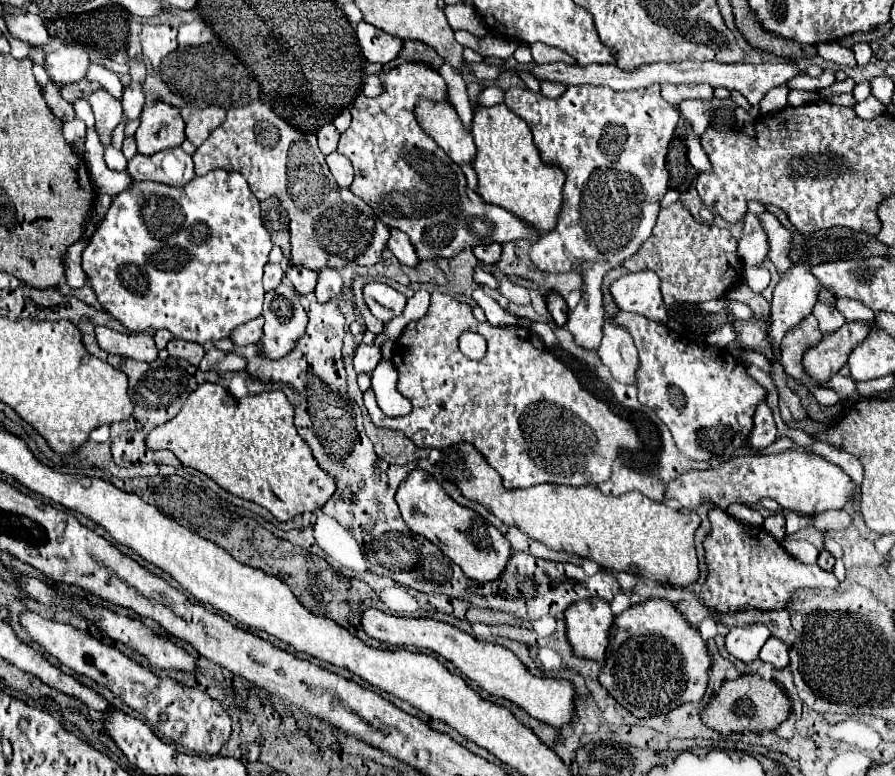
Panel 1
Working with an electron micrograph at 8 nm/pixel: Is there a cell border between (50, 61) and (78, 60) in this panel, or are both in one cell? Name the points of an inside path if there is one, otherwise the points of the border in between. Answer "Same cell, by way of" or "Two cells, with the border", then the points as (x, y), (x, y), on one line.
Same cell, by way of (64, 59)

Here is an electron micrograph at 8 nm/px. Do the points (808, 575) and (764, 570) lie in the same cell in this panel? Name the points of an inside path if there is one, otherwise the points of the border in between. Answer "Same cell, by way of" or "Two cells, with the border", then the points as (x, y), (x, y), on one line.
Same cell, by way of (801, 574)

